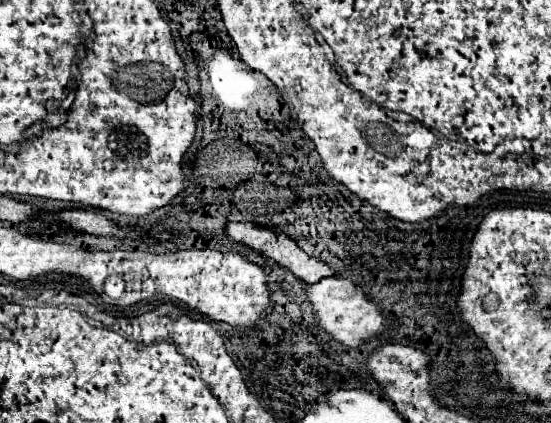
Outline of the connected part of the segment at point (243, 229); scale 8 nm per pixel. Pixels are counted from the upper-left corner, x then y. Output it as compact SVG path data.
M227 222L225 228L223 228L223 232L225 232L225 236L229 236L229 238L233 238L233 240L237 240L237 242L241 242L241 244L257 250L257 252L261 252L263 256L267 256L267 258L271 258L271 260L275 260L279 266L291 270L299 280L303 280L303 282L307 282L307 284L319 282L323 276L333 276L333 270L331 270L327 264L323 264L323 262L307 256L307 254L305 254L289 236L285 236L283 232L269 230L269 228L251 224L251 222Z

